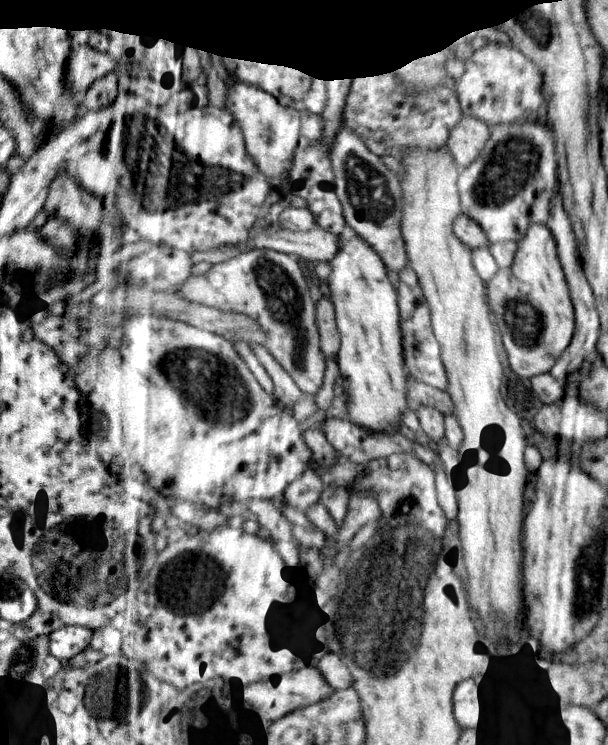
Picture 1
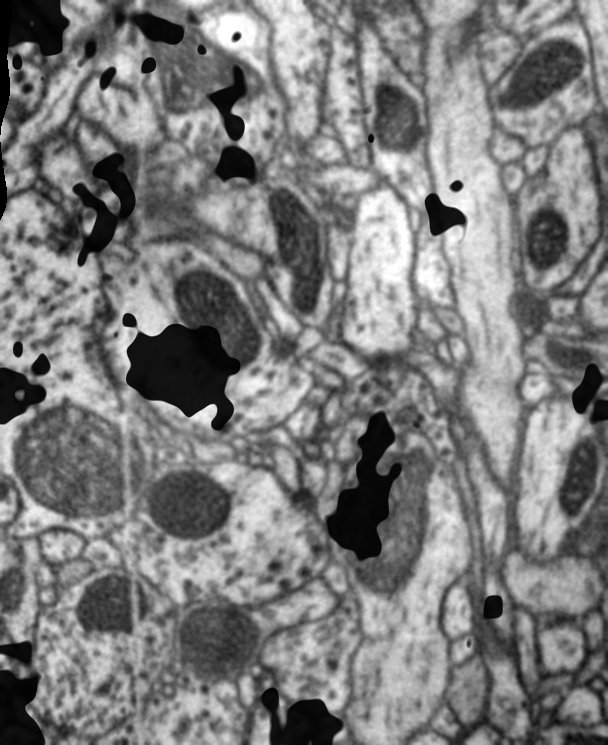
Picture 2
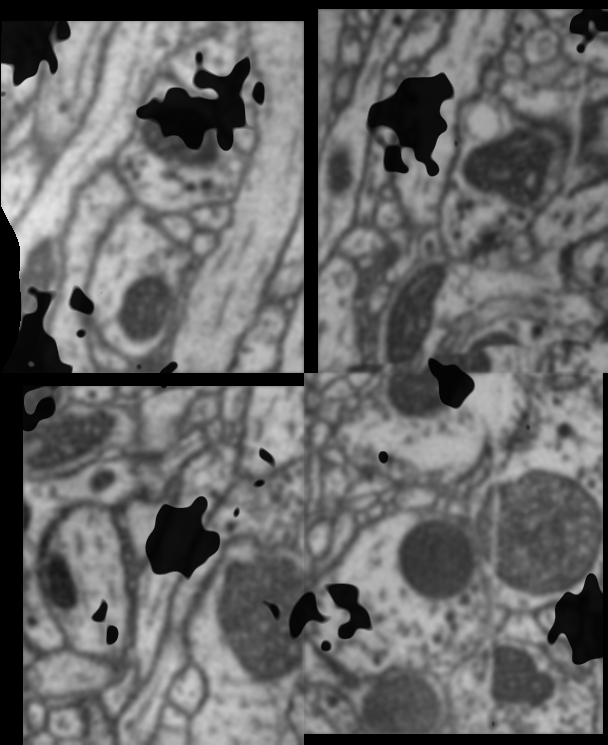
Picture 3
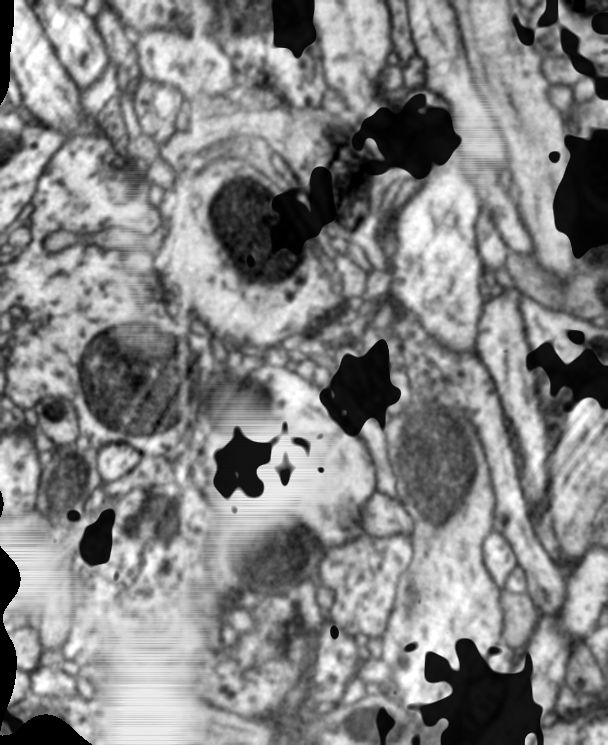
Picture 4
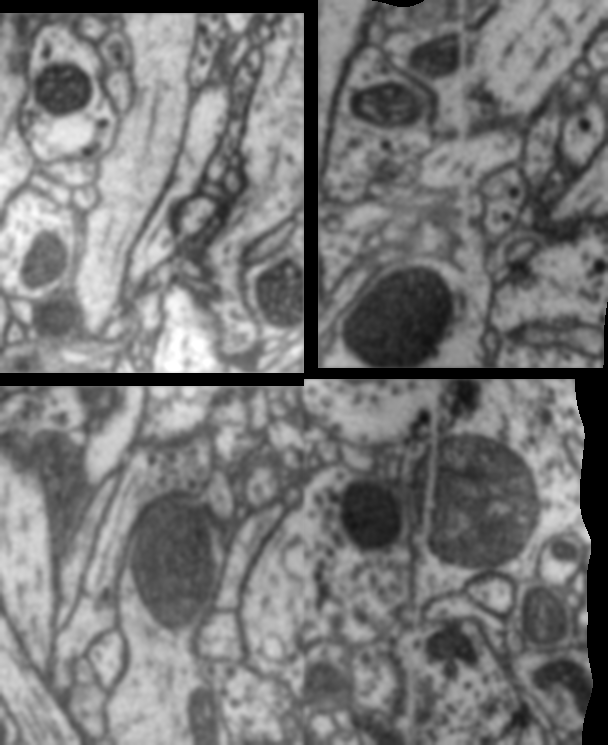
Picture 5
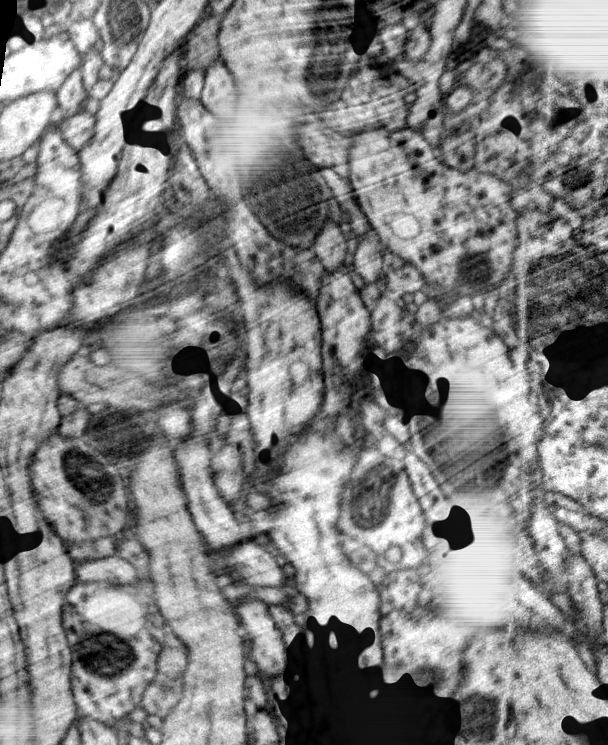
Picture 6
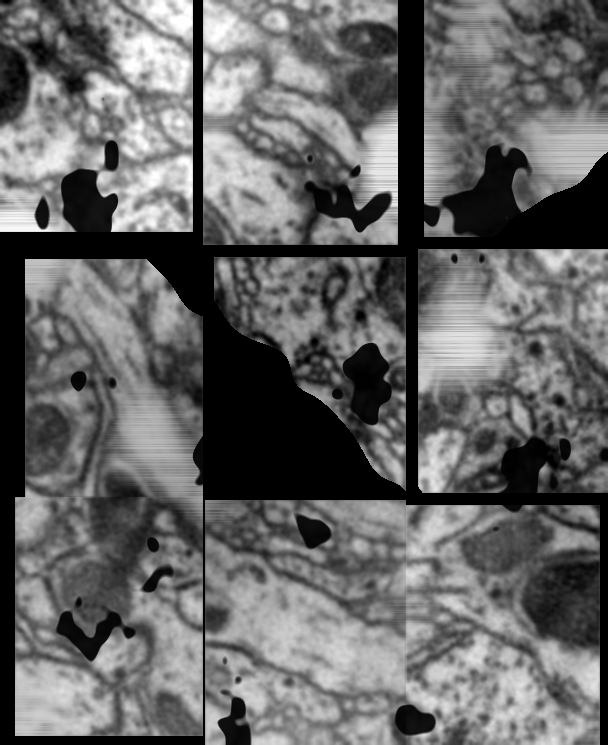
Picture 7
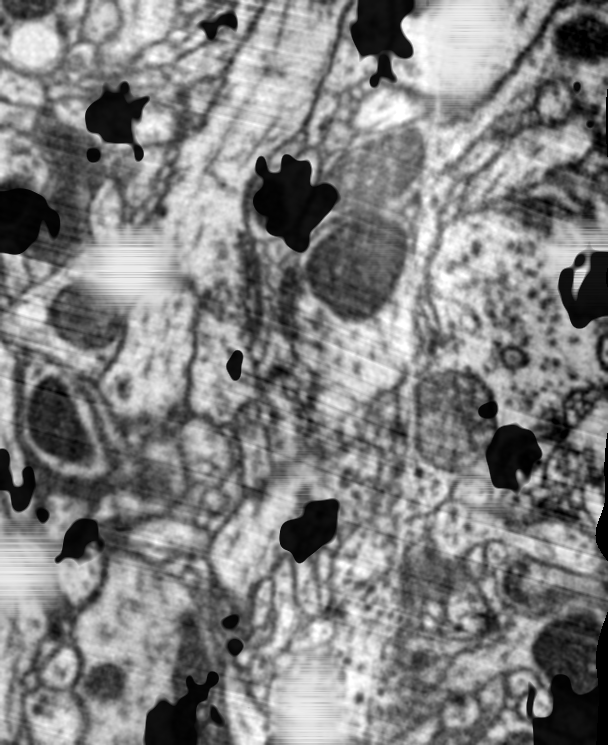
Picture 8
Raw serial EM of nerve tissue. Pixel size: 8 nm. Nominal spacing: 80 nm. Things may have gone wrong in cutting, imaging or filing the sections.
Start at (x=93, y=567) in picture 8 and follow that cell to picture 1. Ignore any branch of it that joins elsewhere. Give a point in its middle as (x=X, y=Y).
(x=470, y=707)

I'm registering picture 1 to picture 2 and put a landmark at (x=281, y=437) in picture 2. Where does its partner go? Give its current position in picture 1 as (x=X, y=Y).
(x=279, y=510)

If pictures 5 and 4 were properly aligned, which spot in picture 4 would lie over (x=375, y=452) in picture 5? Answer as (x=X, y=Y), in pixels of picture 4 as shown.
(x=237, y=353)

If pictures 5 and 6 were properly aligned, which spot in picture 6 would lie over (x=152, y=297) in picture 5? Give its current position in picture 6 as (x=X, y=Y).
(x=228, y=478)

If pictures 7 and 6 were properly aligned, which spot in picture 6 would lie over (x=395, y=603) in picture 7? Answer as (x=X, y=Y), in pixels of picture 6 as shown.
(x=270, y=590)

